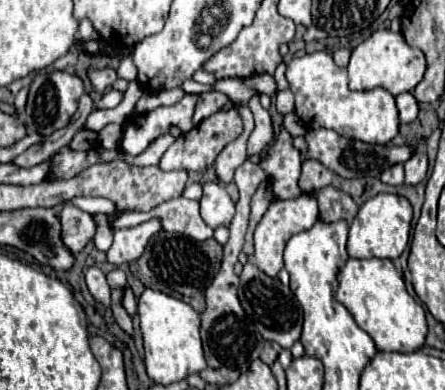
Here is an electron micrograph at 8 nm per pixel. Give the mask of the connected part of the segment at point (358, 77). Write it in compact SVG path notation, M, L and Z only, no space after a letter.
M379 30L361 42L349 62L349 88L351 90L371 90L371 88L385 88L393 96L403 92L411 92L425 74L425 64L421 54L417 54L403 38L403 34L391 30Z

